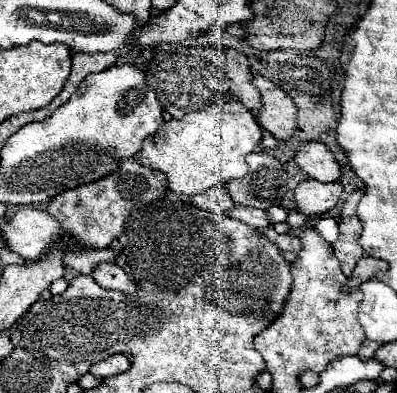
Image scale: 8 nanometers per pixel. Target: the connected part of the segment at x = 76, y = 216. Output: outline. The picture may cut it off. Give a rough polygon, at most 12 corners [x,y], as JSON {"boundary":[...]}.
{"boundary":[[137,160],[49,202],[81,246],[107,248],[167,186]]}

